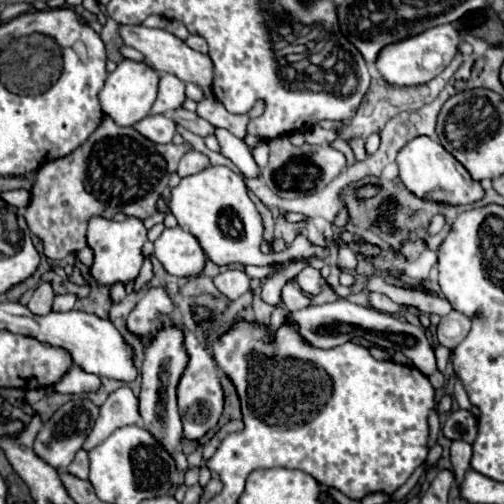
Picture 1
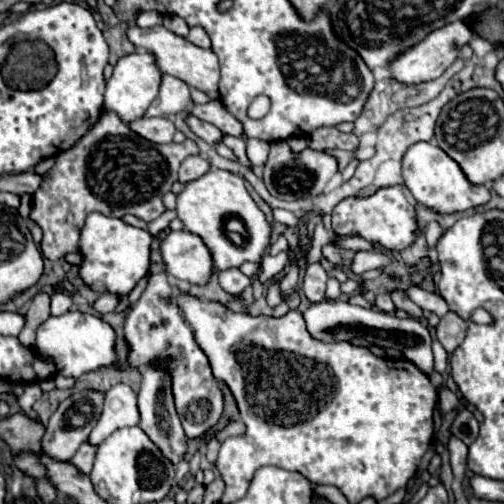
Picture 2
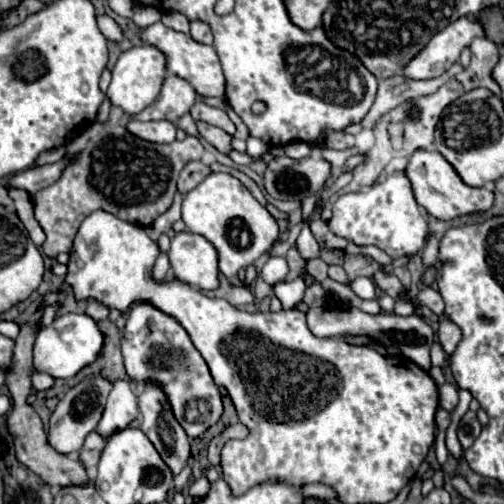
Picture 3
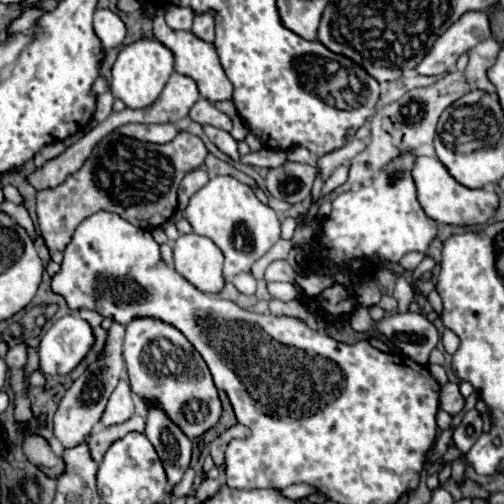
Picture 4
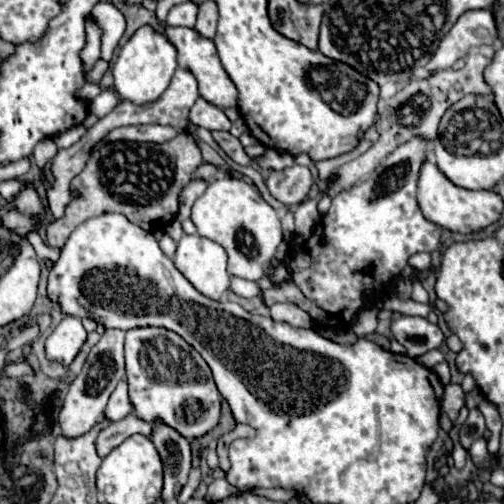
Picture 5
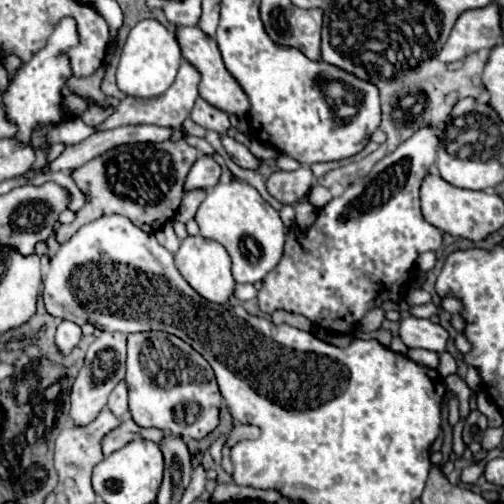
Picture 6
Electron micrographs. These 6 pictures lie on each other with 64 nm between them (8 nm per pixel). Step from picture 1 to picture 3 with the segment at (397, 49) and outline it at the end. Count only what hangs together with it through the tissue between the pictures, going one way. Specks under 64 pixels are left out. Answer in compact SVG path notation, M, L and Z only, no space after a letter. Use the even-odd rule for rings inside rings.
M460 18L442 32L438 32L426 48L406 66L404 74L412 80L426 80L444 74L460 60L460 52L472 44L474 38L484 38L484 26L478 18Z

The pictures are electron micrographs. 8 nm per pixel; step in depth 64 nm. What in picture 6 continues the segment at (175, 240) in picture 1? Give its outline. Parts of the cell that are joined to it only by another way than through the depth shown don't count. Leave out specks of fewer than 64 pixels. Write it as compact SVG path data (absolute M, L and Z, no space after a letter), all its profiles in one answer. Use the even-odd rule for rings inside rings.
M188 236L182 240L180 250L176 252L176 268L188 280L188 284L206 300L216 302L216 304L228 304L230 298L234 296L234 276L232 276L232 260L226 252L226 248L214 240L208 240L204 236Z

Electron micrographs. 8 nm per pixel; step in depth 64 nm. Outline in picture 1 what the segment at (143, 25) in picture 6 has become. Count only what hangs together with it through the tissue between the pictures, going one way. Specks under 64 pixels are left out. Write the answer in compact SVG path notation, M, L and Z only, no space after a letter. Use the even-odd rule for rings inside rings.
M122 60L112 74L108 74L108 80L100 92L100 104L106 116L110 116L120 126L134 126L138 120L146 118L150 114L150 106L156 100L158 92L158 72L150 68L144 60Z

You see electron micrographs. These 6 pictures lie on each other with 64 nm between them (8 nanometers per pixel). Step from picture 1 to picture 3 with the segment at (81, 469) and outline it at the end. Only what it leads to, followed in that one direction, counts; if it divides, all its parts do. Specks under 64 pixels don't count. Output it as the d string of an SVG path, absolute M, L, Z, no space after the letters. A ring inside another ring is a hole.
M92 430L92 432L86 436L86 442L84 442L78 458L80 458L80 462L84 464L84 468L86 468L90 474L96 472L96 464L98 464L98 460L100 460L100 452L104 450L104 444L106 444L106 442L108 442L108 438L100 436L100 432L96 432L96 430Z

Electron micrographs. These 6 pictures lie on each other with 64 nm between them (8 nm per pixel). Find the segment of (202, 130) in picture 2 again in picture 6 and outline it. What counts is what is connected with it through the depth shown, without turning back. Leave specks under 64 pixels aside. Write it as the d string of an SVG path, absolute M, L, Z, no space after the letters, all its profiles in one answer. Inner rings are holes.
M222 136L222 144L224 144L228 156L230 156L240 168L246 168L246 170L258 170L258 168L260 168L260 160L248 150L248 146L236 142L236 140L230 138L230 136Z

